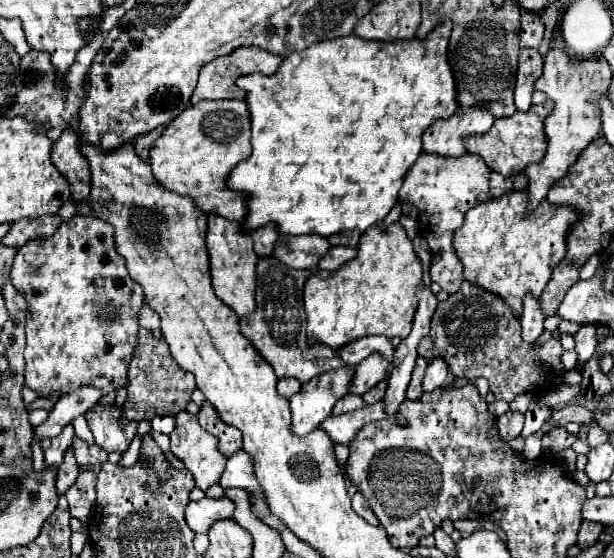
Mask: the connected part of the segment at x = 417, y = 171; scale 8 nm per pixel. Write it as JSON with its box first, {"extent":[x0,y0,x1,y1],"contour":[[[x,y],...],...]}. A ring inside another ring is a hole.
{"extent":[400,153,490,295],"contour":[[[422,153],[410,167],[410,173],[406,175],[406,181],[400,189],[400,201],[408,201],[420,211],[420,233],[432,251],[430,279],[450,295],[456,293],[462,285],[462,265],[458,265],[458,257],[454,257],[452,237],[454,231],[462,225],[464,213],[474,205],[486,203],[490,199],[488,177],[490,169],[486,169],[486,163],[470,153],[456,157],[454,161],[442,161],[440,157],[426,157],[426,153]]]}

